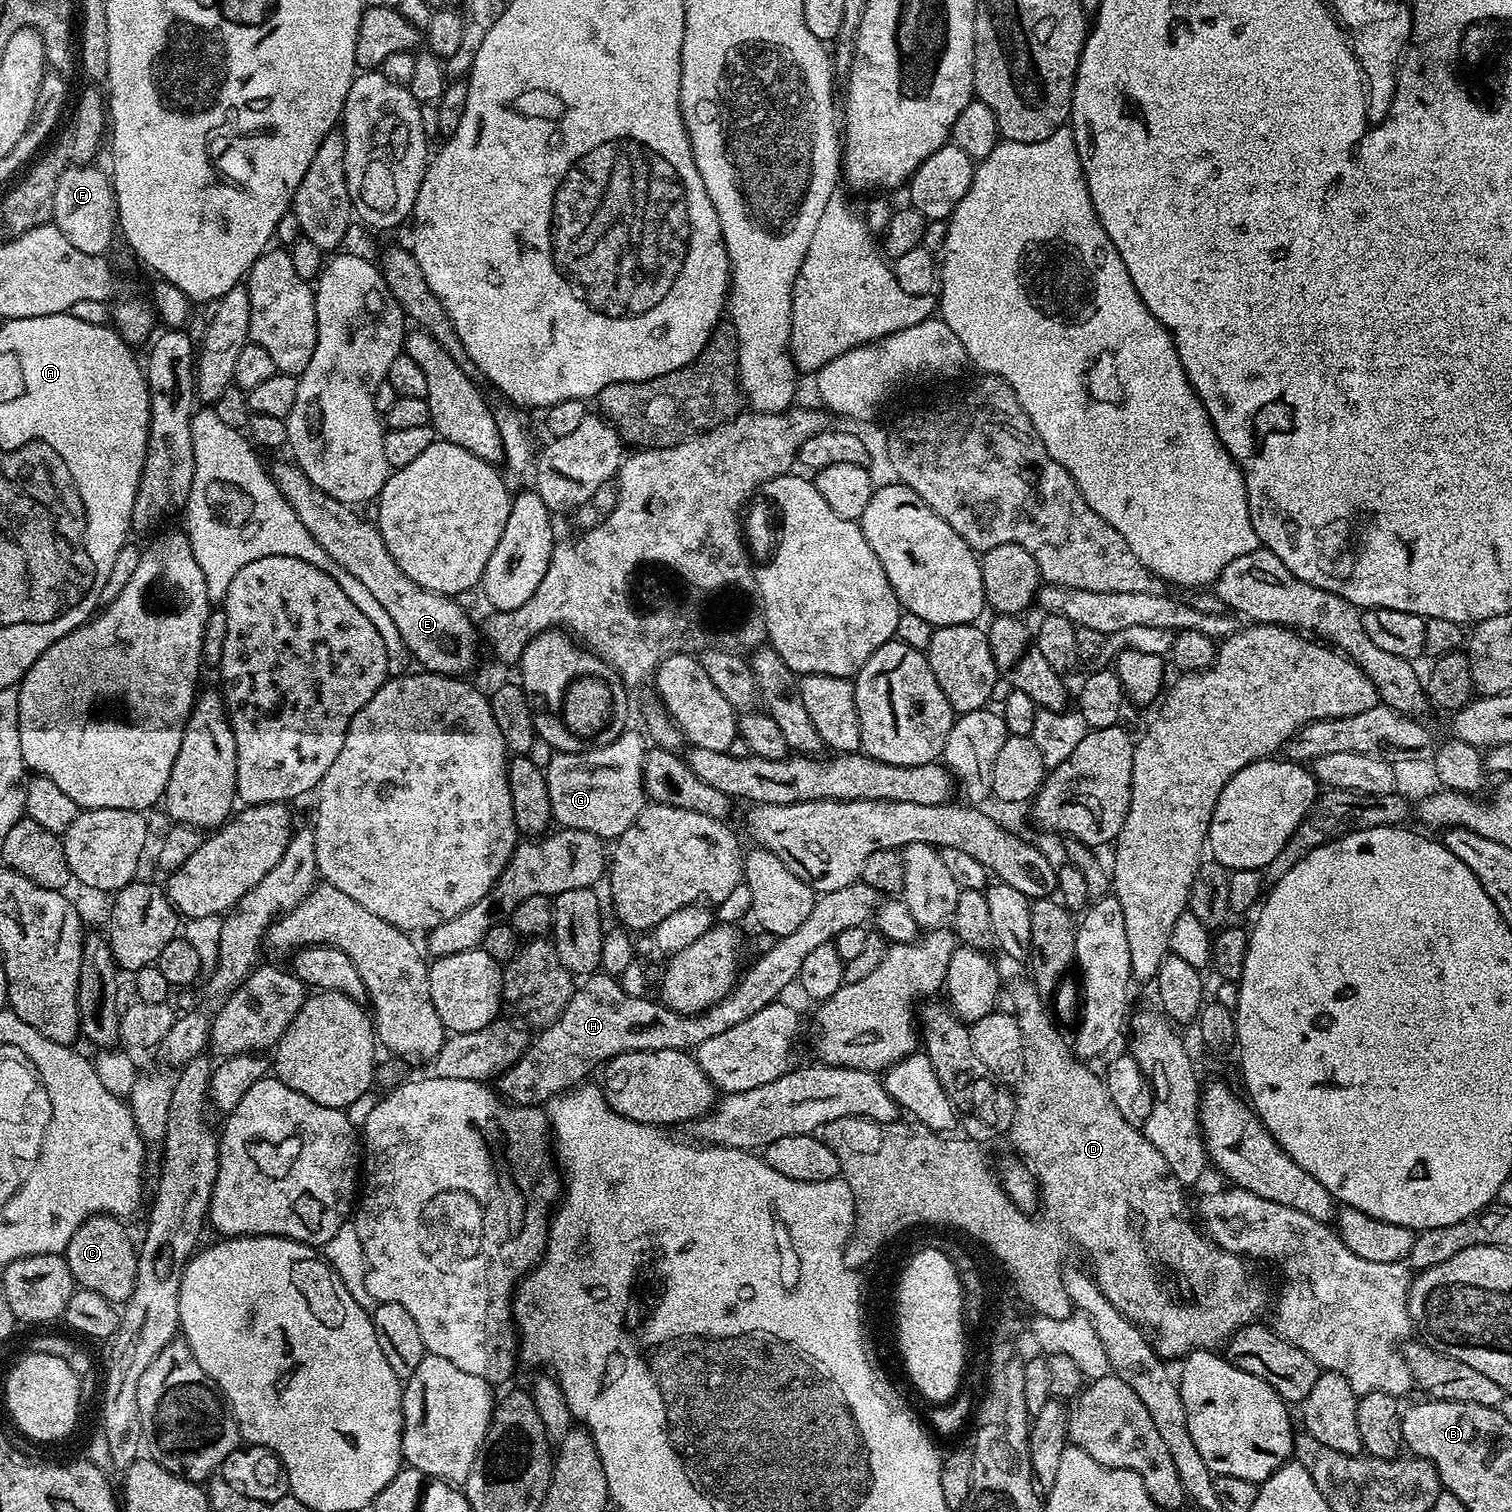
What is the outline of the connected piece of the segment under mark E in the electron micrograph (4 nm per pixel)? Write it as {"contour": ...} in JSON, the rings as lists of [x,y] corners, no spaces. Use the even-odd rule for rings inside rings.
{"contour":[[[294,462],[288,464],[271,465],[272,481],[278,486],[278,490],[286,498],[286,502],[290,502],[290,506],[294,510],[294,514],[298,514],[298,518],[306,530],[310,530],[310,534],[314,538],[314,542],[318,542],[318,546],[322,546],[322,550],[326,550],[326,554],[330,554],[330,558],[338,566],[342,566],[342,570],[346,570],[350,574],[354,574],[354,578],[358,578],[358,582],[362,582],[362,586],[366,586],[366,590],[370,590],[370,594],[374,594],[374,599],[386,609],[386,614],[390,614],[390,618],[394,618],[394,626],[398,626],[398,634],[402,634],[402,642],[406,642],[406,646],[410,650],[413,661],[425,672],[436,672],[439,676],[455,676],[468,674],[472,667],[476,664],[476,632],[478,636],[478,628],[472,625],[472,620],[456,605],[457,601],[451,596],[443,596],[434,590],[426,590],[422,586],[418,586],[418,582],[410,582],[410,578],[406,578],[406,574],[402,574],[402,570],[394,562],[394,558],[390,558],[390,550],[386,550],[386,542],[382,538],[379,527],[375,523],[372,524],[368,520],[363,520],[359,516],[357,509],[350,504],[343,504],[334,498],[330,498],[330,494],[326,494],[322,490],[318,490],[318,486],[314,486],[314,482],[310,482],[310,478],[306,478],[306,474]]]}

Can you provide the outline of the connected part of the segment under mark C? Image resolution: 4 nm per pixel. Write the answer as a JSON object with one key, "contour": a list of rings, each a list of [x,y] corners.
{"contour":[[[92,1216],[78,1230],[62,1254],[70,1266],[73,1281],[80,1288],[90,1290],[111,1304],[120,1306],[130,1298],[136,1277],[137,1245],[132,1244],[132,1236],[123,1228],[121,1221],[114,1216]]]}

